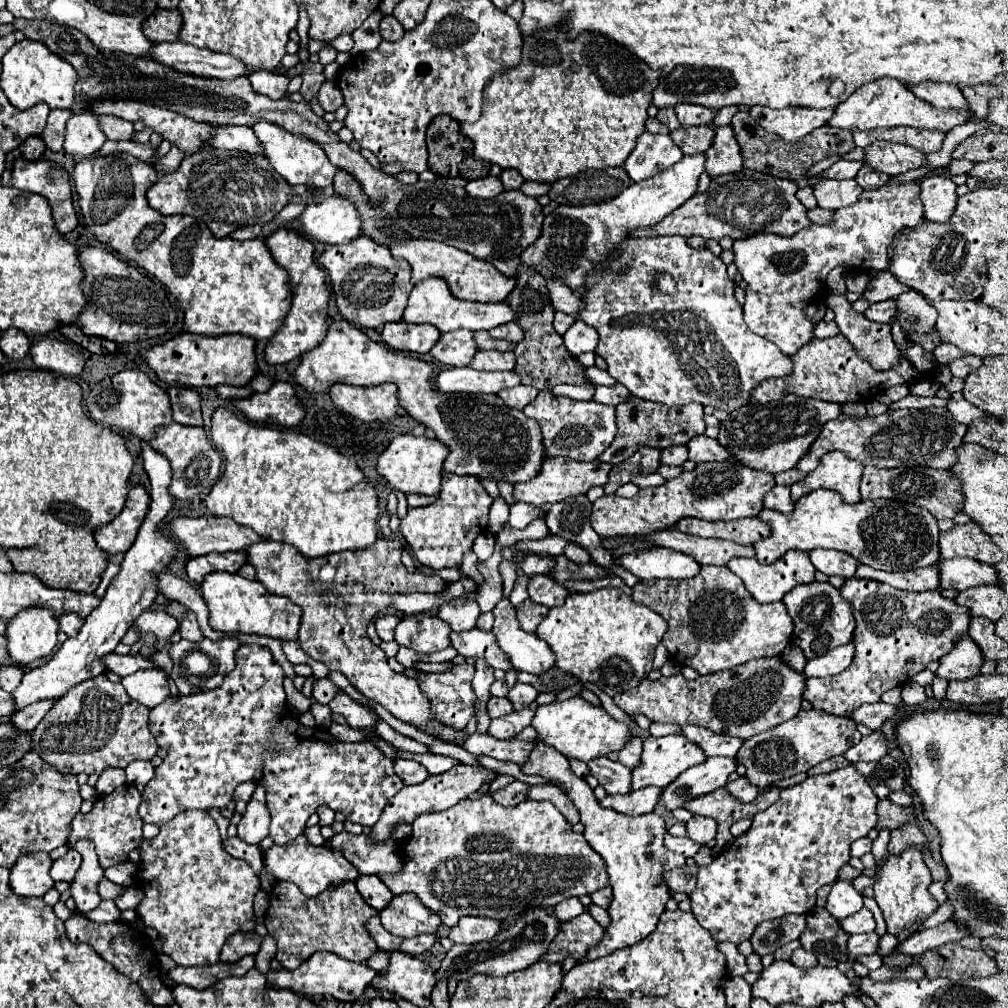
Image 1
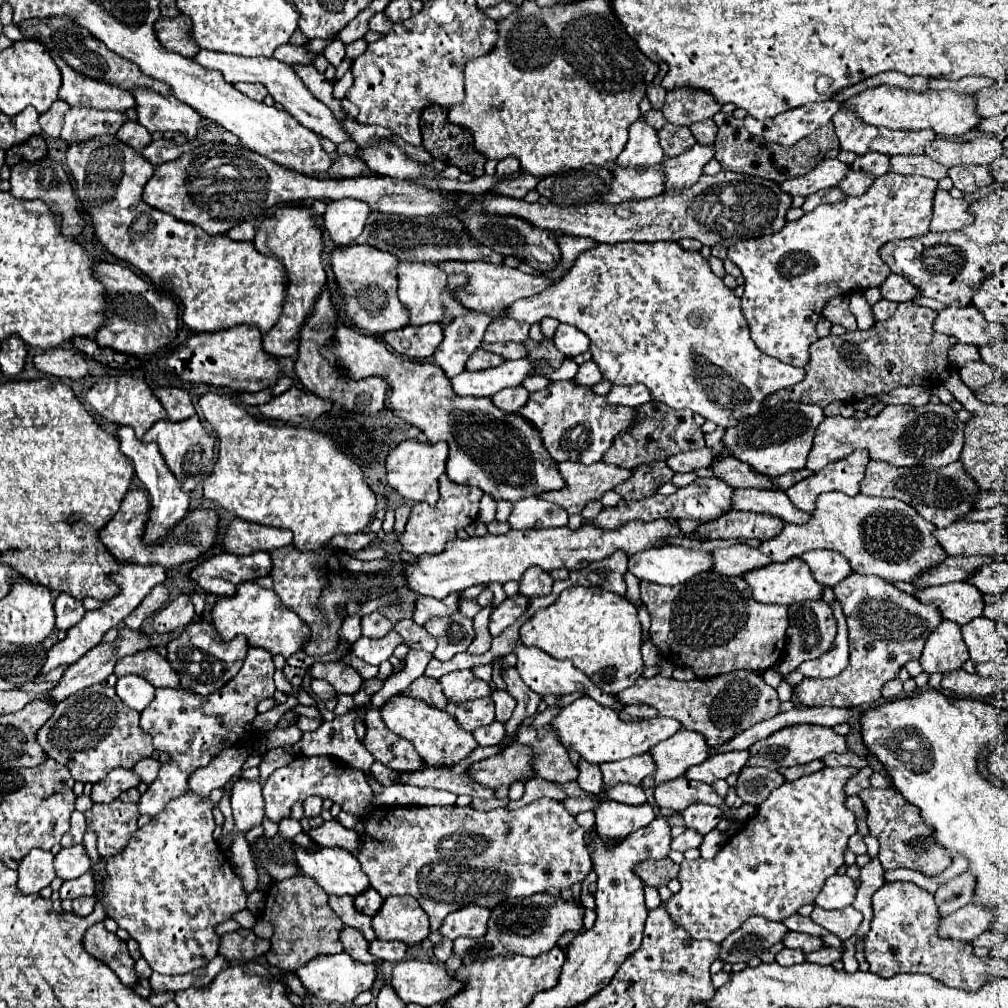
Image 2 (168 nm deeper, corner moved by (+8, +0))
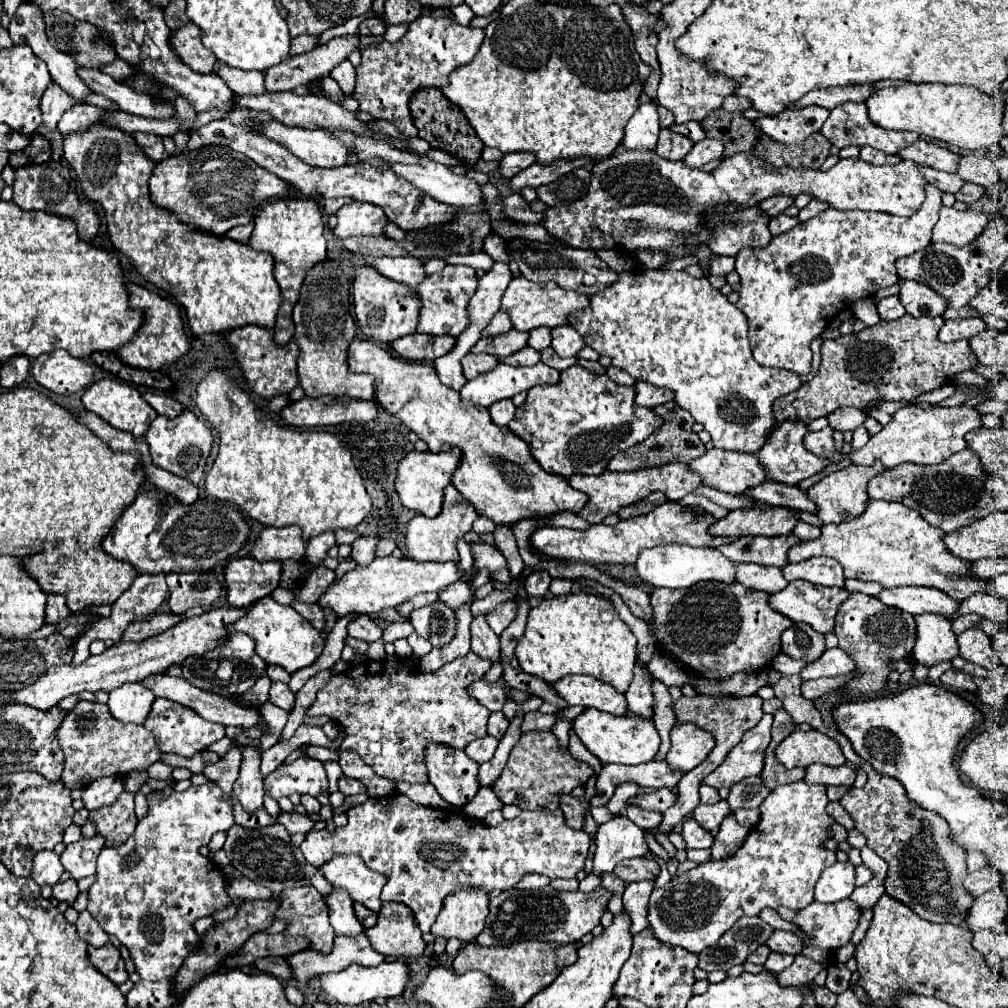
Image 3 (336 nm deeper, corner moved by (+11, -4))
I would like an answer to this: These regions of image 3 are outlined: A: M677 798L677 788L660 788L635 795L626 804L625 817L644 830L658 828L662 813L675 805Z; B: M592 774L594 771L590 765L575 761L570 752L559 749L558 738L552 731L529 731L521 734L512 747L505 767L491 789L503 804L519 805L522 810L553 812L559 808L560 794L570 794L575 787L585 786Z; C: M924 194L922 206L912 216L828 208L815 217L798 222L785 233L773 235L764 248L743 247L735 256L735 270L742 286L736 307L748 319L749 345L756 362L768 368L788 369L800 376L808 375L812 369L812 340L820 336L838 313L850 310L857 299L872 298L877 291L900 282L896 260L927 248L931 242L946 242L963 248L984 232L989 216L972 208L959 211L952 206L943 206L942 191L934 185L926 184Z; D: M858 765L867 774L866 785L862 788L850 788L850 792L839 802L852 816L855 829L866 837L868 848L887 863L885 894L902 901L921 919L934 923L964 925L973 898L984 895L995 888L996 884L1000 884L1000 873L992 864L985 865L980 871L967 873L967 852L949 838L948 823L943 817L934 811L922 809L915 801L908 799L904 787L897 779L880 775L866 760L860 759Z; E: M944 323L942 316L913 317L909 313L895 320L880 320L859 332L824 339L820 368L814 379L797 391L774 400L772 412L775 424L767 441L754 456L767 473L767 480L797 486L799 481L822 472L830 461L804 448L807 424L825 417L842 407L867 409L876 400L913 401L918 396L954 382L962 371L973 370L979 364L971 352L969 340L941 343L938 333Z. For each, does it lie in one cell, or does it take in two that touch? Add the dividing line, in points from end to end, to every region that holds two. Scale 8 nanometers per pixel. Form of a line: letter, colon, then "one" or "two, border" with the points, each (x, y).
A: two, border (627, 804), (631, 801), (642, 808), (657, 811), (661, 814)
B: one
C: two, border (942, 205), (933, 226), (931, 234), (933, 241)
D: two, border (969, 873), (963, 879), (962, 884), (963, 888), (972, 898)
E: two, border (775, 422), (785, 419), (798, 419), (807, 423)

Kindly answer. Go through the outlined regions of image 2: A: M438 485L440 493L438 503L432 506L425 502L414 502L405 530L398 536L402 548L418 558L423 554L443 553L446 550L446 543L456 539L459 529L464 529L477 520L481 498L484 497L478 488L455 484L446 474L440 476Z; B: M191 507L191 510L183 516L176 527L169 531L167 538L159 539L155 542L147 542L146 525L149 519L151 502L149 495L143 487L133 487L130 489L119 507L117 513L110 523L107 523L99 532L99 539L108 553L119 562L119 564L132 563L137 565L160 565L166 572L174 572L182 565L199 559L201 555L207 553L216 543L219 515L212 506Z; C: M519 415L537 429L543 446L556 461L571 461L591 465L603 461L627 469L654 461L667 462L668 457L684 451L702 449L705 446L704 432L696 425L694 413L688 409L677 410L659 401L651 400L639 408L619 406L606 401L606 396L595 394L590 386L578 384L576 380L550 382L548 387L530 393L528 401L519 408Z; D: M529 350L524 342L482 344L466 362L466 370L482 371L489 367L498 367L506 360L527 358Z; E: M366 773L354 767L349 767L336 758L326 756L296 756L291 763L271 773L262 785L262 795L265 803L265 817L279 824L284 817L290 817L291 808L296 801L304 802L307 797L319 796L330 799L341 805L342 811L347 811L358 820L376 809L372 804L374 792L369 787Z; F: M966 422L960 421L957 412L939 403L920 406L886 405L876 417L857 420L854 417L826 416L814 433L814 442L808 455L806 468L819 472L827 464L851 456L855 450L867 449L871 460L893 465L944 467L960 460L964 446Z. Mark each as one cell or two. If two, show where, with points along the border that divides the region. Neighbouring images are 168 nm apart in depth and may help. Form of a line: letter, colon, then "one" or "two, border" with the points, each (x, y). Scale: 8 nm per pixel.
A: one
B: one
C: two, border (636, 408), (637, 418), (634, 423), (614, 439), (601, 457), (602, 459)
D: two, border (482, 345), (493, 352), (505, 360)
E: one
F: one

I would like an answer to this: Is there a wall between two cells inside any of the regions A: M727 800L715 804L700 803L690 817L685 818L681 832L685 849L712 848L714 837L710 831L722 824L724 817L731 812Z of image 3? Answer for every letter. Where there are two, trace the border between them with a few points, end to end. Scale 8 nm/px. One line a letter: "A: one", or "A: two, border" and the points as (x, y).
A: two, border (690, 818), (693, 818), (709, 832)

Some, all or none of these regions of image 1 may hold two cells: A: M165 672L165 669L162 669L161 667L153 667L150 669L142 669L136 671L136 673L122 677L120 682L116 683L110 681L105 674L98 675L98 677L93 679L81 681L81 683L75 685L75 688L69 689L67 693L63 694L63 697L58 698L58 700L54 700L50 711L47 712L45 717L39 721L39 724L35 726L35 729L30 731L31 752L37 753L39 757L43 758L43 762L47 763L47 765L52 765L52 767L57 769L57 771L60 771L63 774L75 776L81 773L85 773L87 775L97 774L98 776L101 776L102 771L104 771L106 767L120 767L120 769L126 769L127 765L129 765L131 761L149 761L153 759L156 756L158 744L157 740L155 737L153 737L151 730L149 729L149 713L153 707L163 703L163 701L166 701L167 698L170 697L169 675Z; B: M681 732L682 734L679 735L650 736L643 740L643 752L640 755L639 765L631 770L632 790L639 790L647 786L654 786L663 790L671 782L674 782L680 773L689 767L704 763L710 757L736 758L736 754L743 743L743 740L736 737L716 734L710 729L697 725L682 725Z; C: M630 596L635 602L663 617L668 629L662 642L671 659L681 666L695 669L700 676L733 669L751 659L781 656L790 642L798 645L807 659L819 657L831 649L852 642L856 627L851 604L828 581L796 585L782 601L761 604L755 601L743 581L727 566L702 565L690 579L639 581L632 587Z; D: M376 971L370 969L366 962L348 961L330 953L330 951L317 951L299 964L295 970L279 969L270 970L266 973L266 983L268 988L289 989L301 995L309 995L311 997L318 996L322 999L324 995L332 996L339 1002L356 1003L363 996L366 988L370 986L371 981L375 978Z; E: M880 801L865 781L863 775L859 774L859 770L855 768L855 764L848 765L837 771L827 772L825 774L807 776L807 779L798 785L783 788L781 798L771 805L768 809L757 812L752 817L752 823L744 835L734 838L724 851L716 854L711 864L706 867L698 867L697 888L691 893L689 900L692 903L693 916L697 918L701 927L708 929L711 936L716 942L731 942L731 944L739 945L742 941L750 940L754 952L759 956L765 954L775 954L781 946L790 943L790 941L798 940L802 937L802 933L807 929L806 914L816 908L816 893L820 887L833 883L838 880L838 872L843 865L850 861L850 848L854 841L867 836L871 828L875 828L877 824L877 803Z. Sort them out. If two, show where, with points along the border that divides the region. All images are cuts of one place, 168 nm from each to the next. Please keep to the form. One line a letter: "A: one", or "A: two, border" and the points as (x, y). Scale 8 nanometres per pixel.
A: two, border (120, 681), (124, 690), (133, 699), (150, 709)
B: two, border (682, 734), (691, 740), (707, 758)
C: two, border (782, 601), (793, 623), (792, 641)
D: one
E: two, border (805, 914), (790, 913), (764, 920), (754, 929), (750, 939)

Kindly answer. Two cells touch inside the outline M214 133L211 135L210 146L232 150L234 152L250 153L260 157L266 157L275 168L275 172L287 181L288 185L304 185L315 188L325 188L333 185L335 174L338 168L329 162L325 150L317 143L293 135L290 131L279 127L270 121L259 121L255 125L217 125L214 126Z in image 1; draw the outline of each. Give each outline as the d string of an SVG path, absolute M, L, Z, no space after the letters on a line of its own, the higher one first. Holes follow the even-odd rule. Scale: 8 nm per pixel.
M259 121L251 126L251 129L255 130L255 135L263 145L265 157L275 168L275 172L279 173L279 176L283 177L288 185L304 185L315 188L333 185L338 168L329 162L325 150L321 149L317 143L293 135L290 131L270 121Z
M217 125L214 126L214 129L215 131L212 133L210 140L212 148L227 149L265 157L265 149L257 135L255 135L255 130L251 129L251 127Z

